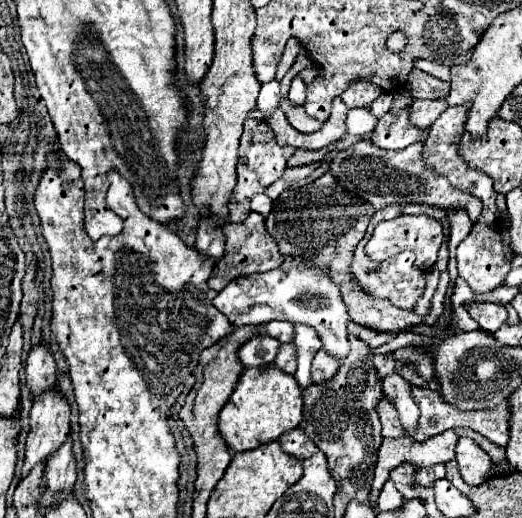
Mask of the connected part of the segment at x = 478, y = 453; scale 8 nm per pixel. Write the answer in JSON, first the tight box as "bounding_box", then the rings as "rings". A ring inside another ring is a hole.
{"bounding_box":[456,438,492,486],"rings":[[[458,438],[456,444],[456,462],[460,466],[462,478],[470,486],[478,486],[488,478],[488,470],[492,466],[490,456],[470,438]]]}

